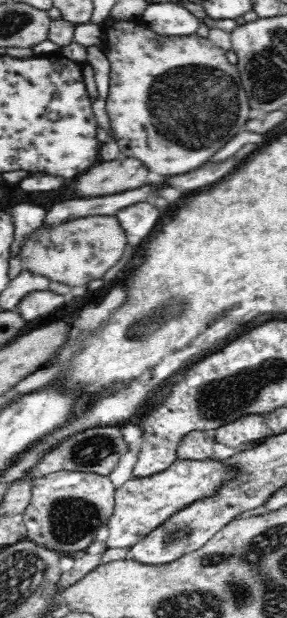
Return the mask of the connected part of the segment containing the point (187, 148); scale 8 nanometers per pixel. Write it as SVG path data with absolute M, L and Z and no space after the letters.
M109 17L103 24L104 30L107 32L107 37L103 40L102 48L104 54L109 58L111 63L111 77L110 77L110 90L106 98L106 111L109 116L111 133L114 134L115 142L120 147L122 157L133 158L141 160L141 164L161 176L173 176L191 172L199 168L235 134L235 124L237 126L244 126L246 120L249 118L249 110L251 106L248 102L246 90L239 79L237 67L230 62L227 62L225 50L221 50L207 38L201 38L197 34L193 36L183 36L183 38L165 38L165 36L157 36L155 31L149 31L145 24L137 21L134 22L120 22L115 21L115 17Z

